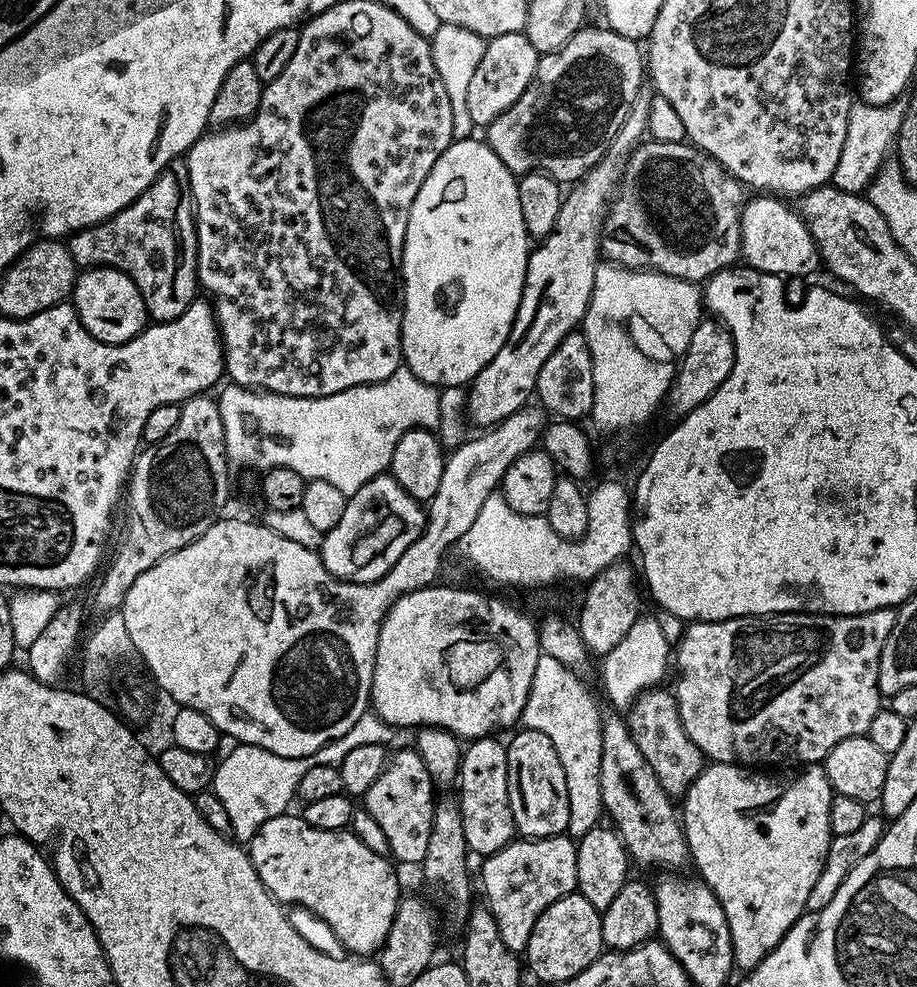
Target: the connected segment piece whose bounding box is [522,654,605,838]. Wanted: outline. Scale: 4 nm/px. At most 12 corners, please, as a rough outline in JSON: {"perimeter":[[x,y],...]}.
{"perimeter":[[537,655],[523,727],[554,742],[570,794],[567,835],[605,815],[602,705]]}

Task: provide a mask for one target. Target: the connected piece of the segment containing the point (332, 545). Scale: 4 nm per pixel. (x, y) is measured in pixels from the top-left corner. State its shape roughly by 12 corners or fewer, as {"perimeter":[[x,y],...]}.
{"perimeter":[[391,474],[347,497],[318,551],[369,584],[424,533],[425,505]]}

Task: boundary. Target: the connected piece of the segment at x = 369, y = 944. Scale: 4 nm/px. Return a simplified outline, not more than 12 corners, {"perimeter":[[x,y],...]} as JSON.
{"perimeter":[[270,818],[247,845],[281,905],[379,953],[402,895],[350,830]]}

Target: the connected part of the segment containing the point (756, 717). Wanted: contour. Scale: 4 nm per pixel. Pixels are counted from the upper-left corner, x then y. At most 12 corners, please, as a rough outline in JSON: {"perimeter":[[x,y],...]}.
{"perimeter":[[896,608],[689,623],[682,730],[718,764],[868,735]]}

